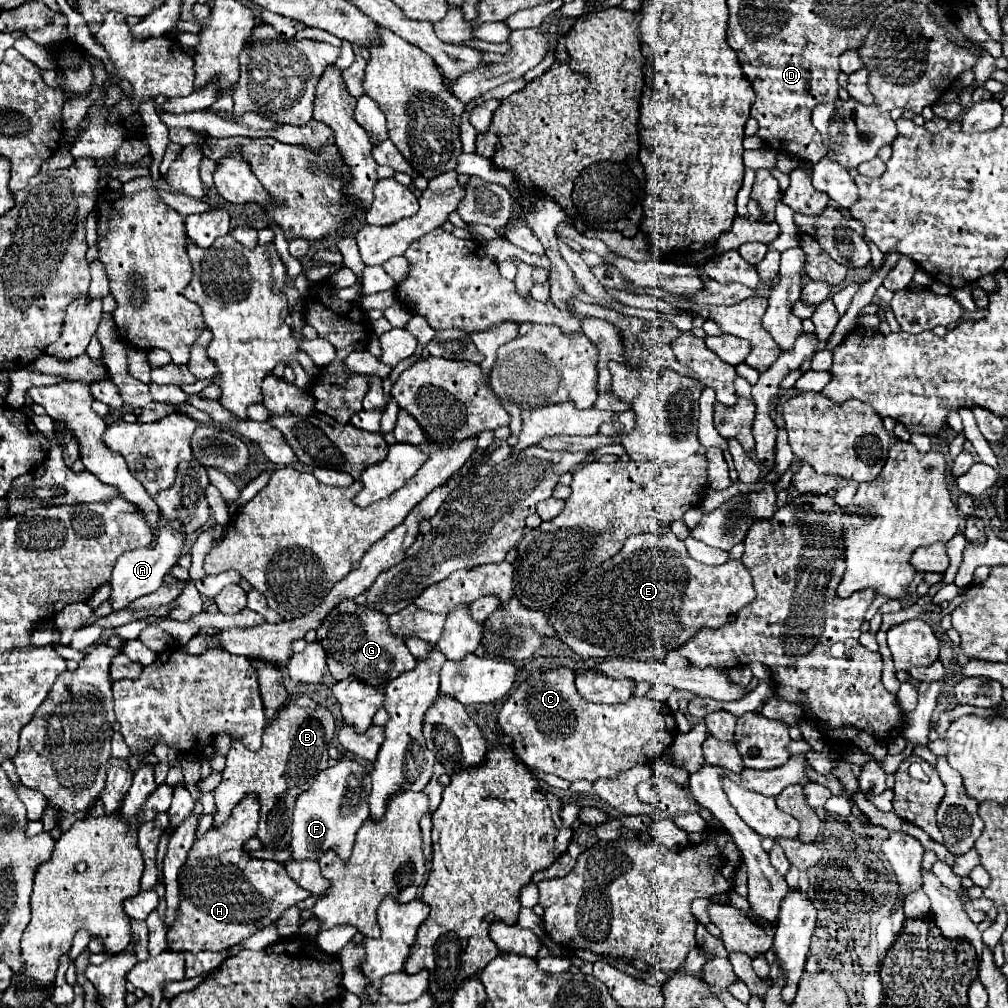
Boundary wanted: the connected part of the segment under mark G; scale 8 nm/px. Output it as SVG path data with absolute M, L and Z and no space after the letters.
M343 602L343 606L339 606L339 610L335 610L327 622L323 622L323 626L317 630L317 642L327 654L327 666L335 682L341 678L355 678L379 688L403 672L413 670L417 664L405 642L387 634L387 616L375 614L375 610L367 610L355 602Z

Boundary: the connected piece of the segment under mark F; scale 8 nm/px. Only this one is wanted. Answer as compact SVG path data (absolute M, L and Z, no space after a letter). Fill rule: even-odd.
M339 760L335 766L327 768L313 786L299 796L293 810L293 840L291 858L297 862L313 860L317 862L325 852L333 850L341 862L347 862L353 850L355 834L369 818L369 794L371 776L365 766L357 760Z

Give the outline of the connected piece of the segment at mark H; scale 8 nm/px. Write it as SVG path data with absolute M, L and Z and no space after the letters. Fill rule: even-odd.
M247 796L239 806L235 806L231 818L219 826L211 828L201 840L195 840L191 854L179 874L179 886L181 886L181 916L173 924L173 928L167 932L167 944L171 952L221 952L229 950L231 946L239 944L247 936L255 934L257 930L273 924L287 908L295 906L297 902L309 898L307 890L301 890L301 886L295 886L291 878L287 878L285 866L271 862L271 860L255 860L249 858L249 854L243 850L243 844L255 836L259 820L259 802L251 796Z

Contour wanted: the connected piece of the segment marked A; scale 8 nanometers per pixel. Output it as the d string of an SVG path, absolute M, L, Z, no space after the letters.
M161 518L161 530L159 536L145 548L139 550L131 550L127 554L121 554L115 568L113 568L113 576L111 576L111 596L109 602L113 606L113 610L123 610L127 608L133 600L155 592L161 584L163 578L169 574L171 566L177 564L179 554L185 546L185 538L183 538L183 526L179 526L179 522L163 522Z

